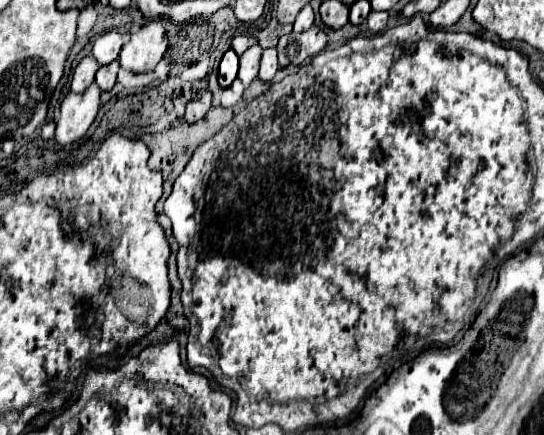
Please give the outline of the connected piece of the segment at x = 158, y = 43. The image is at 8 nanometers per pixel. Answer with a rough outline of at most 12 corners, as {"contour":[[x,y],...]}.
{"contour":[[159,21],[131,33],[119,63],[131,73],[157,67],[167,49]]}

